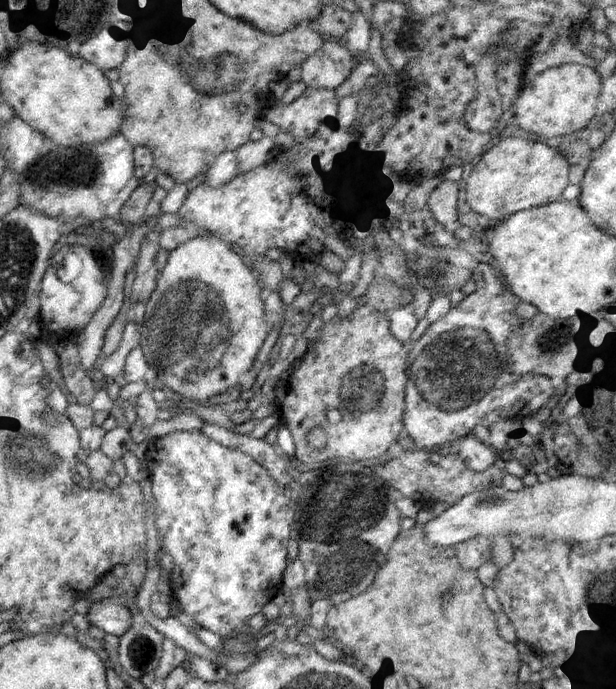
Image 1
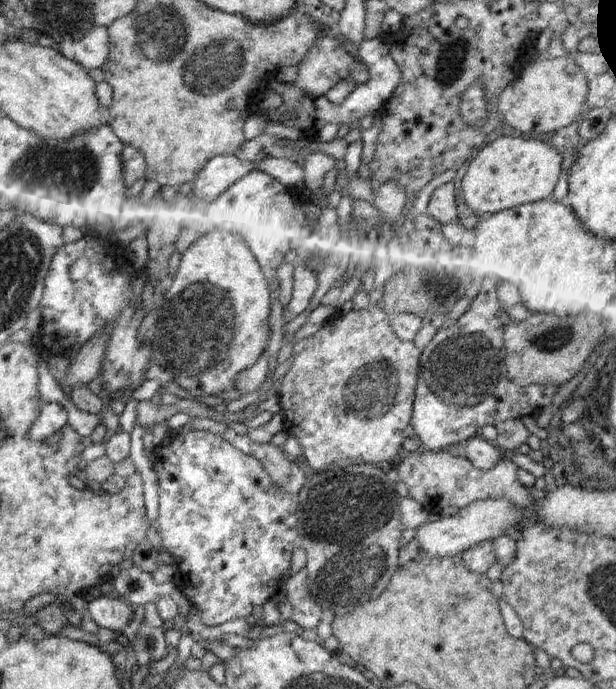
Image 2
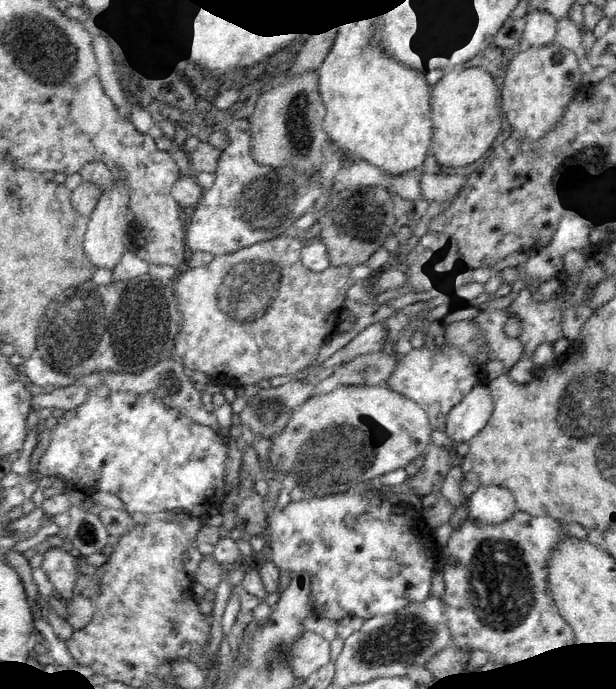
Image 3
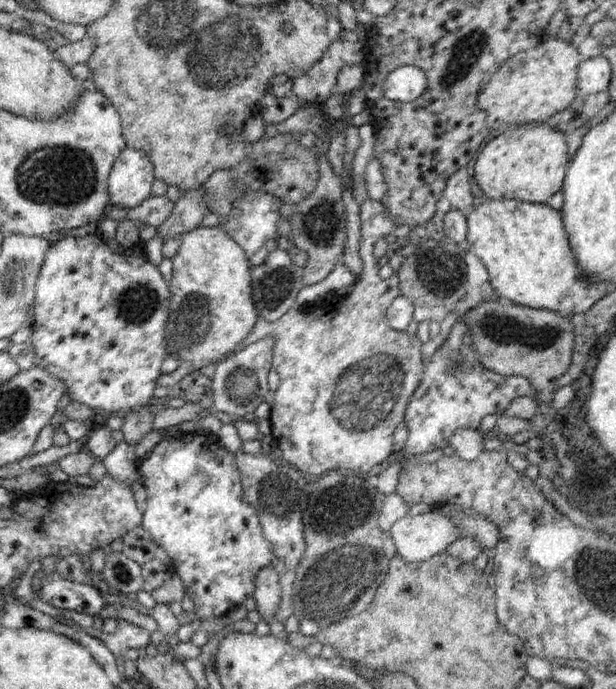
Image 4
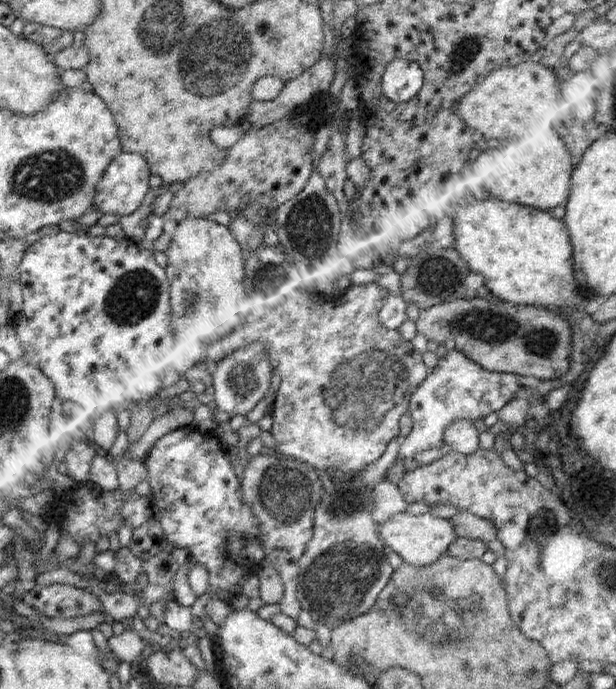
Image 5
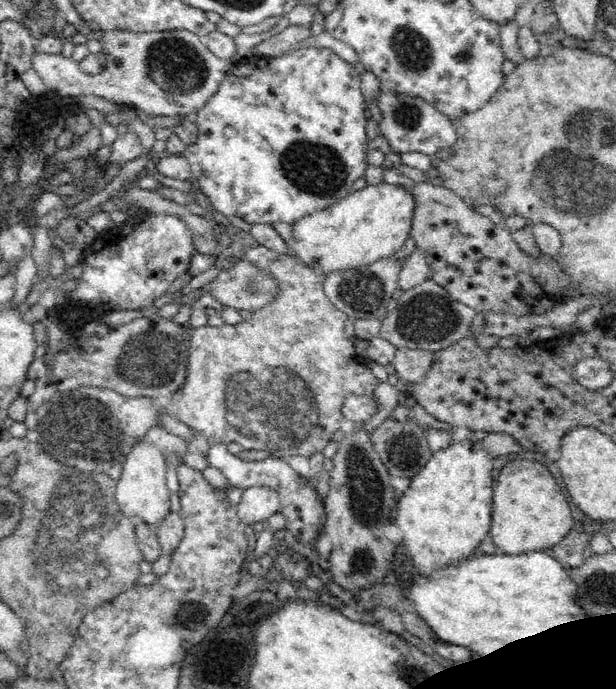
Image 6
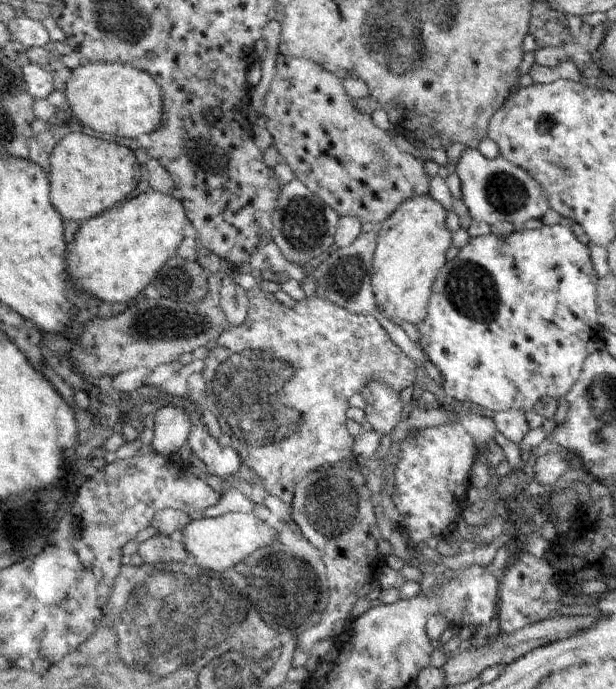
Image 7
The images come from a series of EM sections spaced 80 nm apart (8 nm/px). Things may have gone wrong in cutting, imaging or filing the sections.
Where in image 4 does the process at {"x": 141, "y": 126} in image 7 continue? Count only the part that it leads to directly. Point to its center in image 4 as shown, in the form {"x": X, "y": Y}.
{"x": 533, "y": 85}

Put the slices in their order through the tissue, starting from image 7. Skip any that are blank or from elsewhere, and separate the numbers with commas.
7, 6, 5, 4, 3, 2, 1

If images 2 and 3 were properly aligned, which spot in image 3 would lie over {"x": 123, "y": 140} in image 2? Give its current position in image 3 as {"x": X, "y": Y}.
{"x": 523, "y": 506}

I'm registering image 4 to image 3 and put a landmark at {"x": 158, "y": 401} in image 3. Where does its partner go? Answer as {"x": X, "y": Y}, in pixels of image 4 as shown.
{"x": 261, "y": 499}

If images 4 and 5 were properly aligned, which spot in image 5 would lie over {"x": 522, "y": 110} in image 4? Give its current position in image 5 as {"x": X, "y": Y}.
{"x": 514, "y": 126}

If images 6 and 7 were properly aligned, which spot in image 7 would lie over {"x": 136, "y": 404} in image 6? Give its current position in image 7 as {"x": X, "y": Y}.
{"x": 293, "y": 526}

